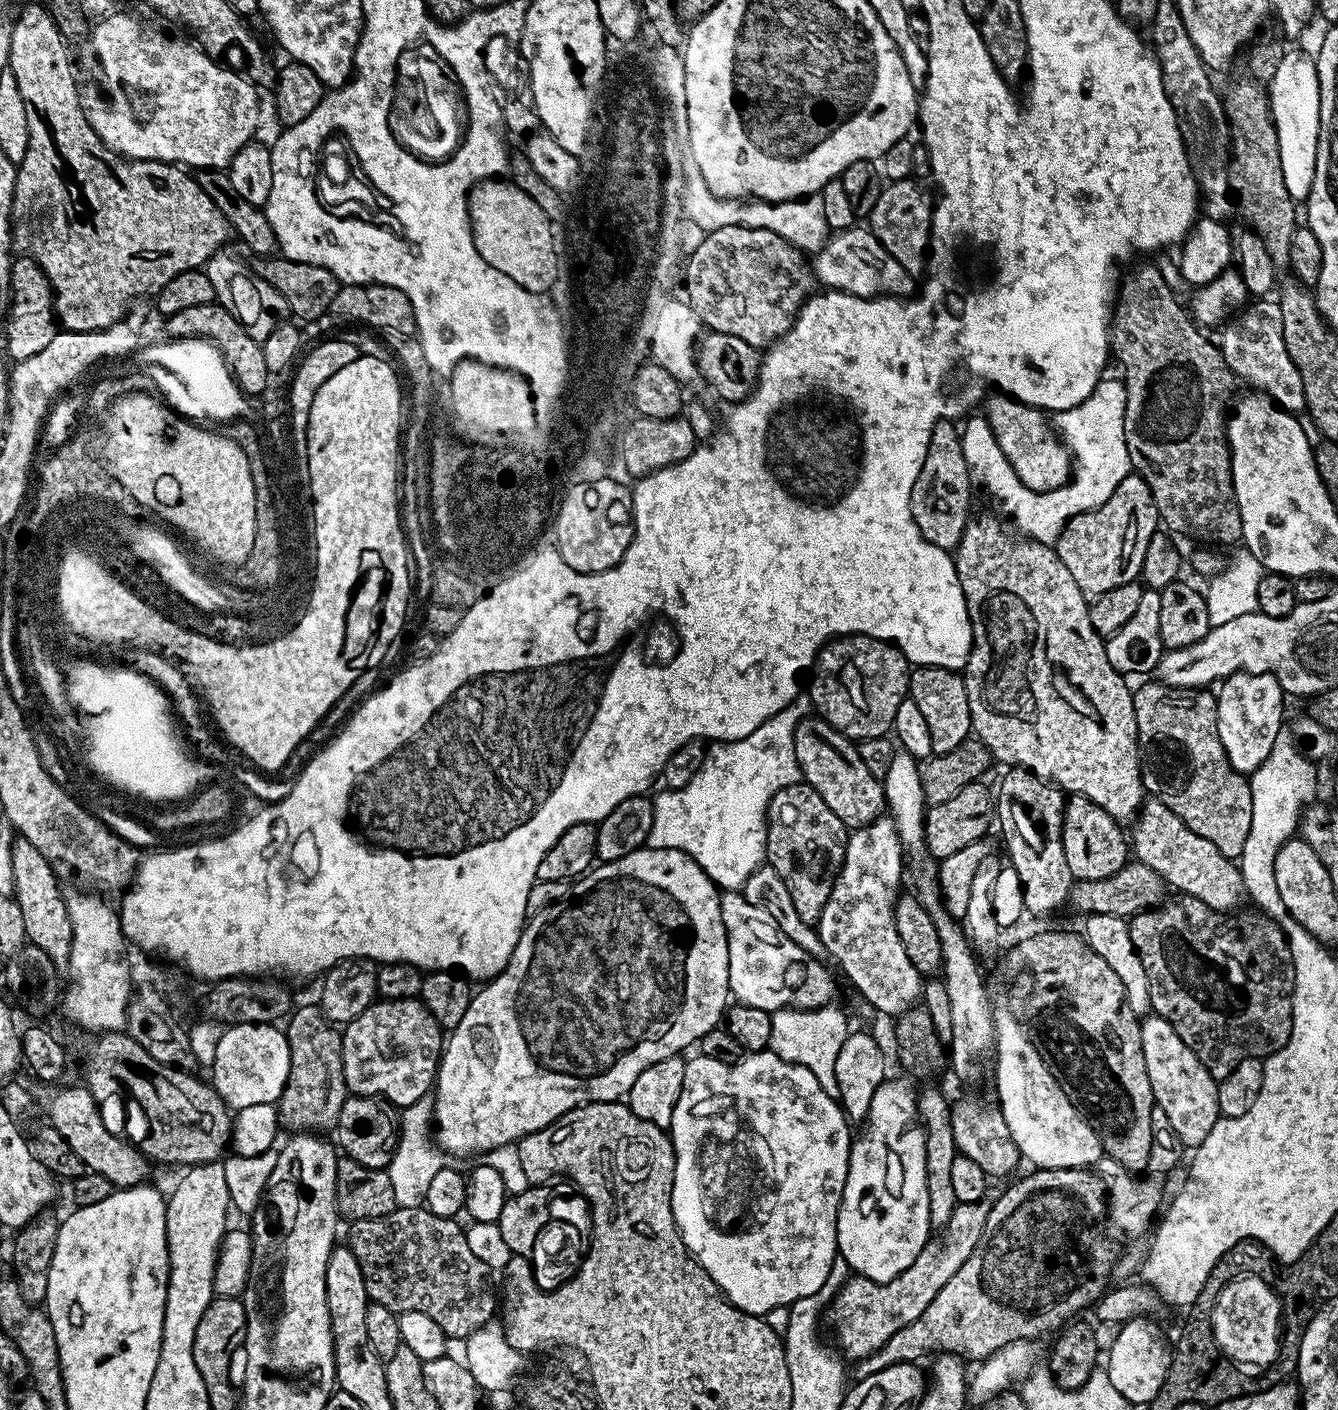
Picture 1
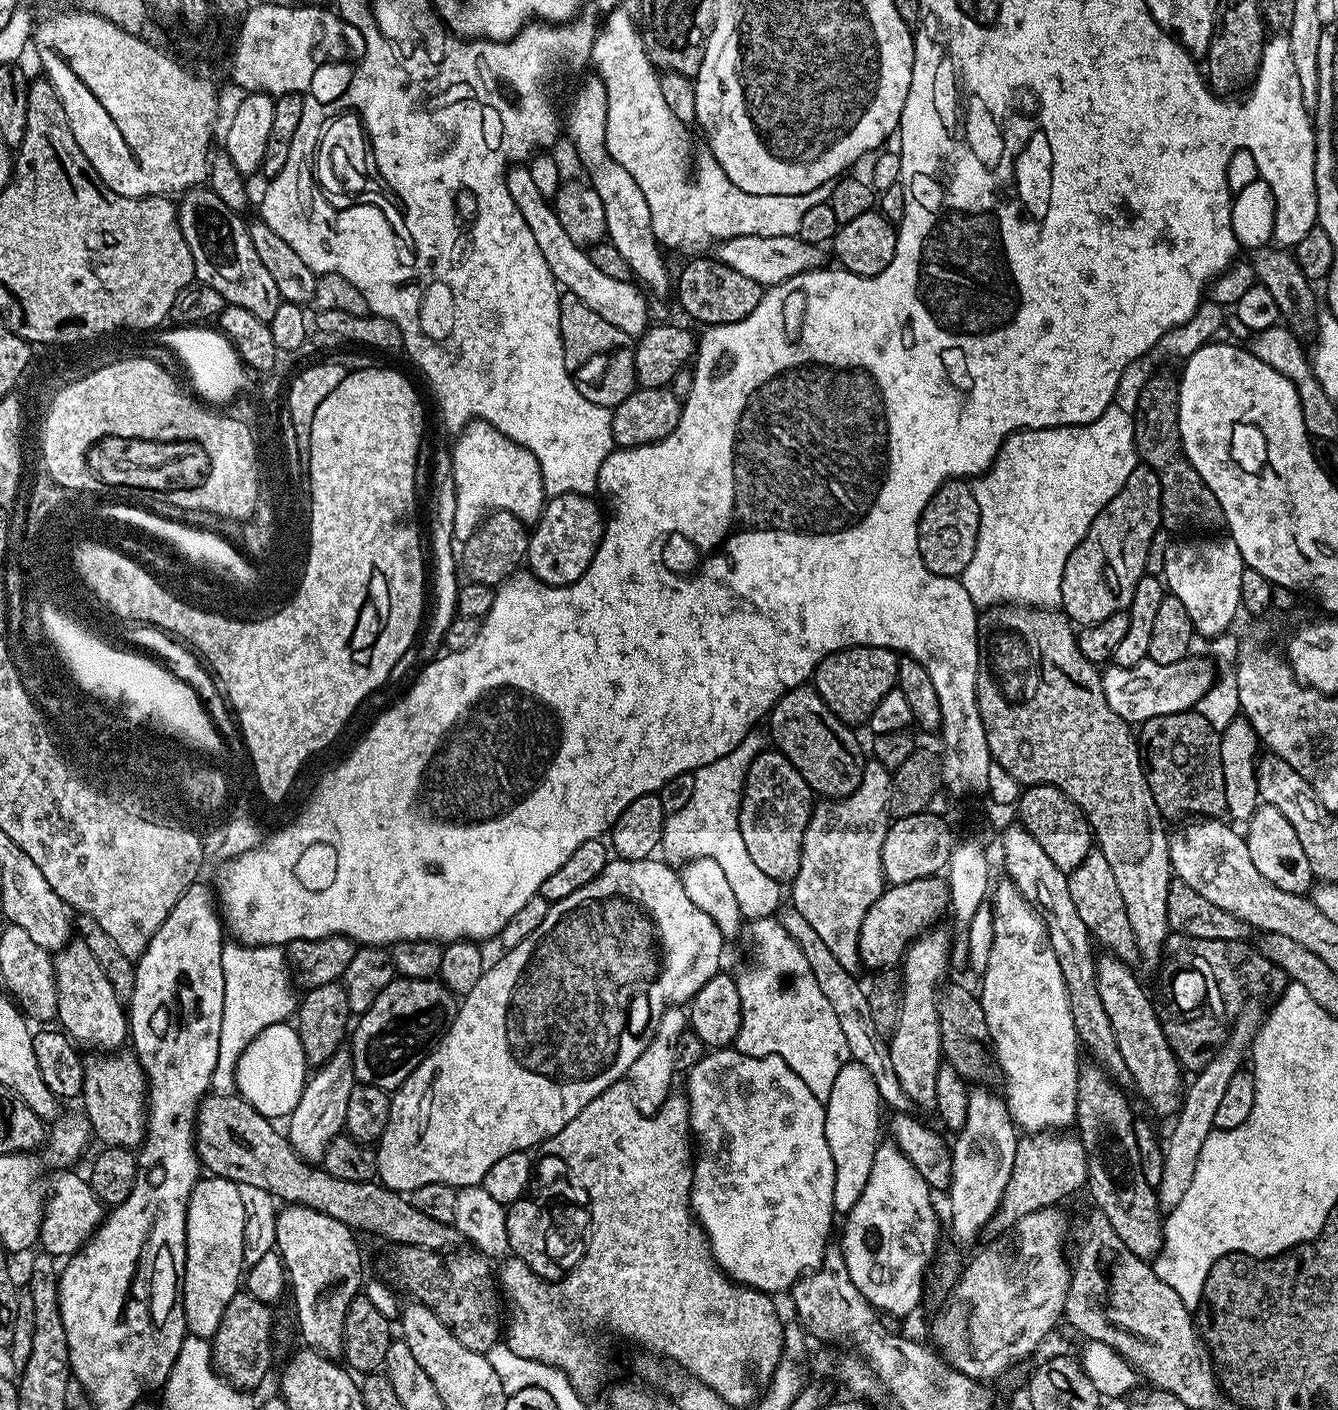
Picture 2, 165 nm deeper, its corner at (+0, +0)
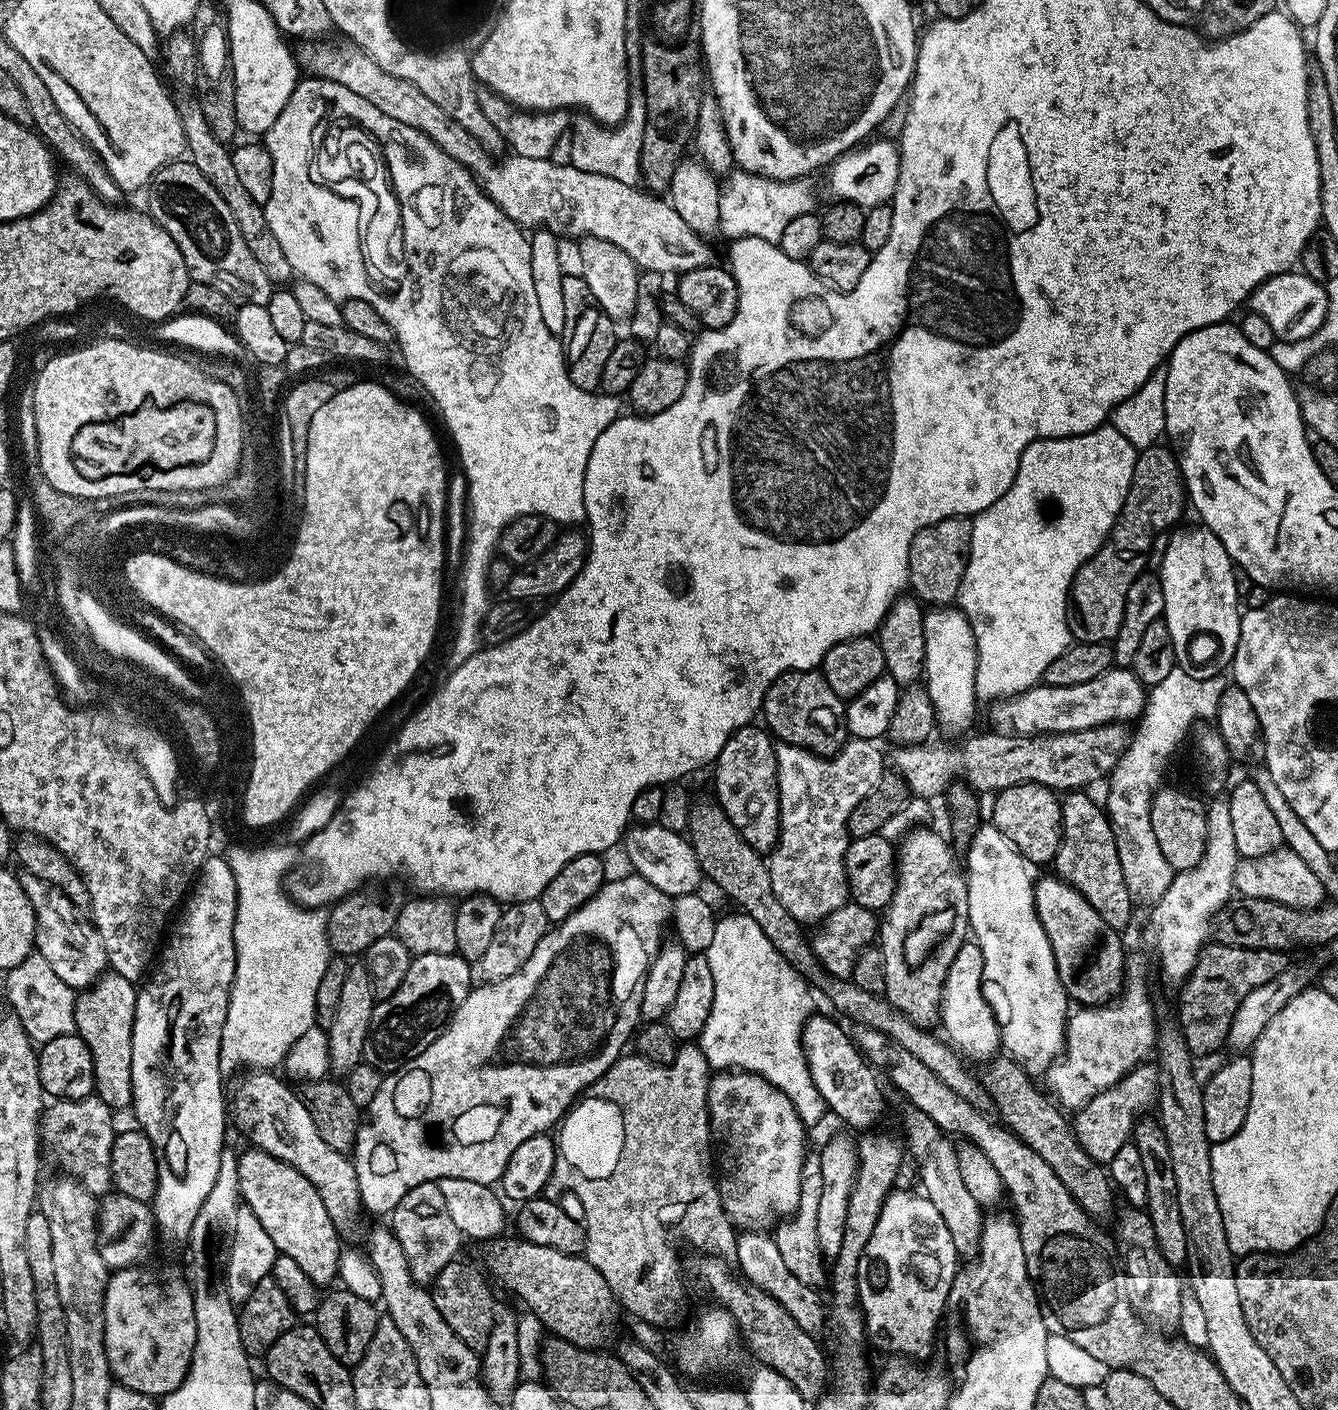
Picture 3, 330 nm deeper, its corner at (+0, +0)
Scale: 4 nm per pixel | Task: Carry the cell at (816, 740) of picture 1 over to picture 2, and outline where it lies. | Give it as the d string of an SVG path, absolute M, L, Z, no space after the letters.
M801 686L782 696L766 717L775 747L806 778L808 787L820 798L854 794L864 777L866 748L860 745L849 725L843 724L826 706L815 687Z

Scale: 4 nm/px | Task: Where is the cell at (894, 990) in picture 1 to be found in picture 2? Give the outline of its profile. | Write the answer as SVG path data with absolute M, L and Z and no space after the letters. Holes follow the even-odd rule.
M875 762L864 765L864 777L854 790L854 794L839 798L824 798L813 807L812 817L806 826L806 834L802 842L802 862L795 880L791 881L791 907L806 918L820 932L822 942L842 962L842 966L849 970L858 964L858 949L860 946L860 923L864 917L865 908L874 906L884 892L884 843L890 823L889 800L891 798L893 773L886 767ZM840 927L844 932L827 932L824 928Z

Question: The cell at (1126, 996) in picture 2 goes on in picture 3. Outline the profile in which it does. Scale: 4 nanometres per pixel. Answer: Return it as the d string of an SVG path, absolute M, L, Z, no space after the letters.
M1055 874L1036 880L1034 902L1042 930L1046 930L1046 938L1050 938L1050 946L1054 950L1058 978L1069 997L1075 1003L1077 1000L1080 1006L1099 1006L1116 999L1123 989L1126 975L1121 933L1106 926L1098 910L1094 910L1078 890Z

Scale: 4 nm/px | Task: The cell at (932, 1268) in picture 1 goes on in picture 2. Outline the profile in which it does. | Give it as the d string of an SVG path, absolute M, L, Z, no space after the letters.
M1056 1130L1047 1132L1034 1132L1024 1134L1017 1139L1016 1153L1014 1154L1014 1170L1010 1174L1010 1182L1004 1191L1002 1202L998 1206L994 1217L994 1228L1004 1232L1015 1229L1020 1219L1026 1214L1037 1212L1043 1208L1051 1208L1059 1205L1063 1196L1068 1196L1071 1192L1076 1192L1079 1188L1083 1189L1088 1182L1088 1155L1084 1149L1084 1143L1075 1135L1061 1134Z

